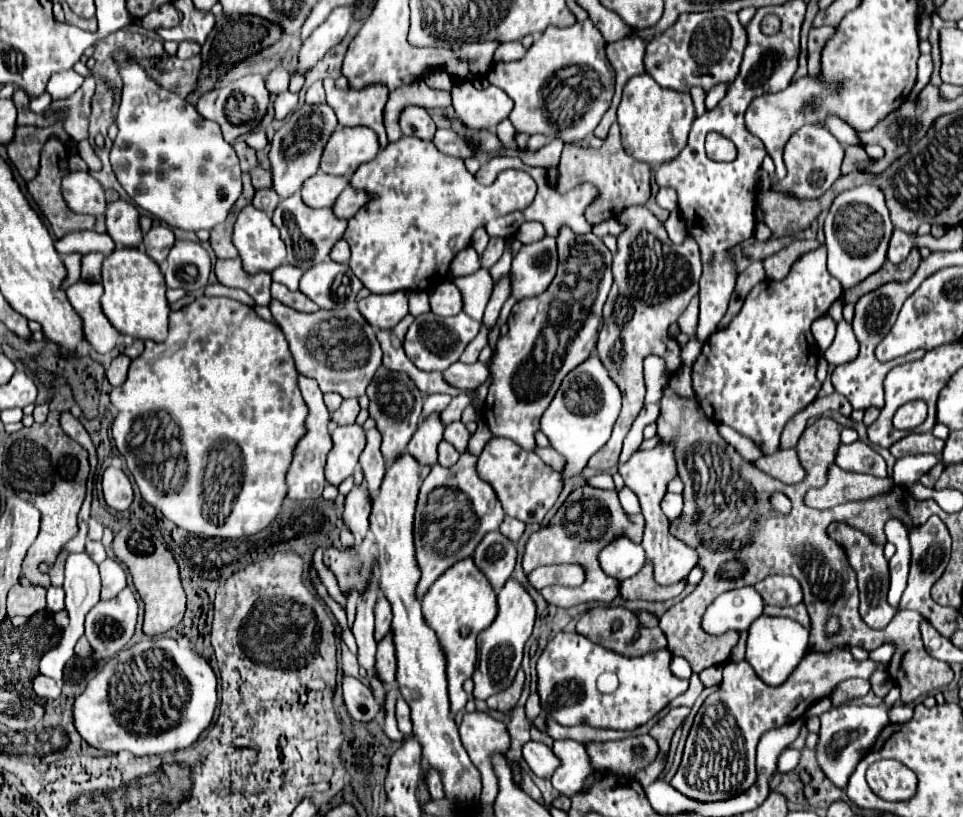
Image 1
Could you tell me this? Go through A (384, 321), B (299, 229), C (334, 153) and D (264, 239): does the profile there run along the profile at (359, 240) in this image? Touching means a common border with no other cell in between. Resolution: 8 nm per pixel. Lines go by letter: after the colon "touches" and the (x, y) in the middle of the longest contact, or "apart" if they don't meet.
A: touches (390, 292)
B: touches (346, 228)
C: touches (365, 162)
D: apart

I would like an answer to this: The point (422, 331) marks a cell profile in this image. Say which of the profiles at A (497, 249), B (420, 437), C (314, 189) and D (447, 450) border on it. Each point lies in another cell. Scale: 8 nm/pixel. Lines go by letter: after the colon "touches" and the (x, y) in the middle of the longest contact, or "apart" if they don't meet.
A: apart
B: apart
C: apart
D: apart

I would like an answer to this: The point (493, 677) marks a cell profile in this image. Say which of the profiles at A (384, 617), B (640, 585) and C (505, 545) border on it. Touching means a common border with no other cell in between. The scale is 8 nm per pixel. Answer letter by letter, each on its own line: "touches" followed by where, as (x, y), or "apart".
A: apart
B: apart
C: touches (504, 584)

